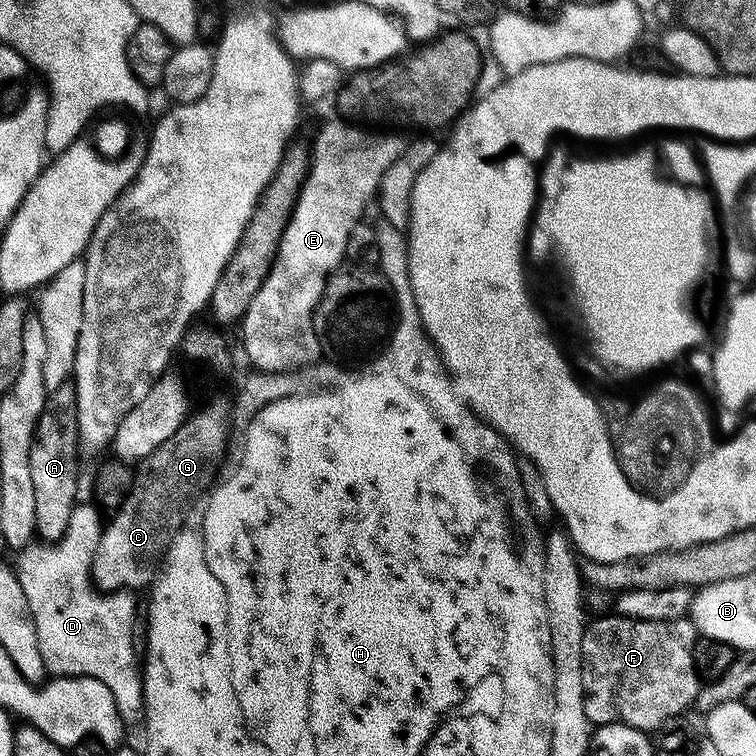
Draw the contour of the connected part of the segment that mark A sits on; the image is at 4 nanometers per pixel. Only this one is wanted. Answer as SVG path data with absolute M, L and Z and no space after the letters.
M69 382L58 386L58 390L48 392L42 414L36 423L36 437L32 440L30 450L30 479L34 482L34 522L36 536L44 542L55 542L66 534L66 526L70 526L70 514L76 509L78 497L76 491L80 488L80 423L76 413L76 386Z

